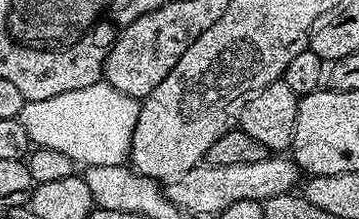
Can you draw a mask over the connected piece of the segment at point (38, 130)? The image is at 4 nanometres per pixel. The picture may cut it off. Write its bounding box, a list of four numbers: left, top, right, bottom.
[18,82,139,166]

